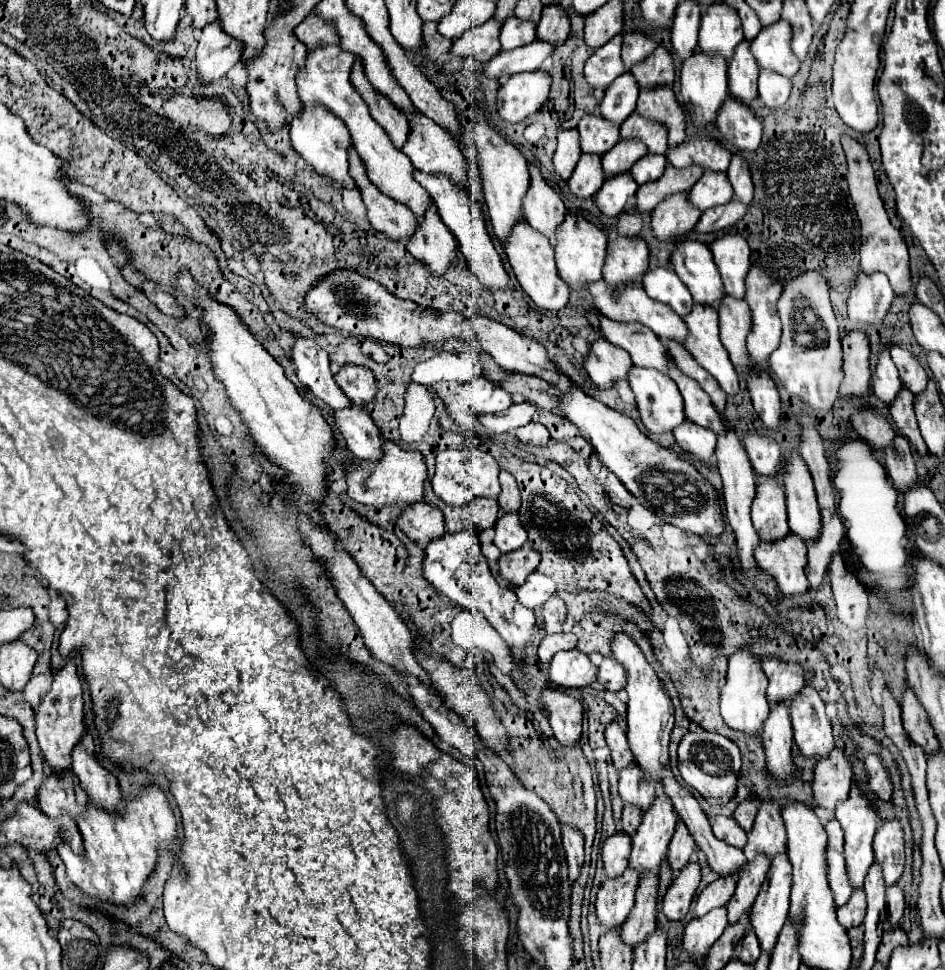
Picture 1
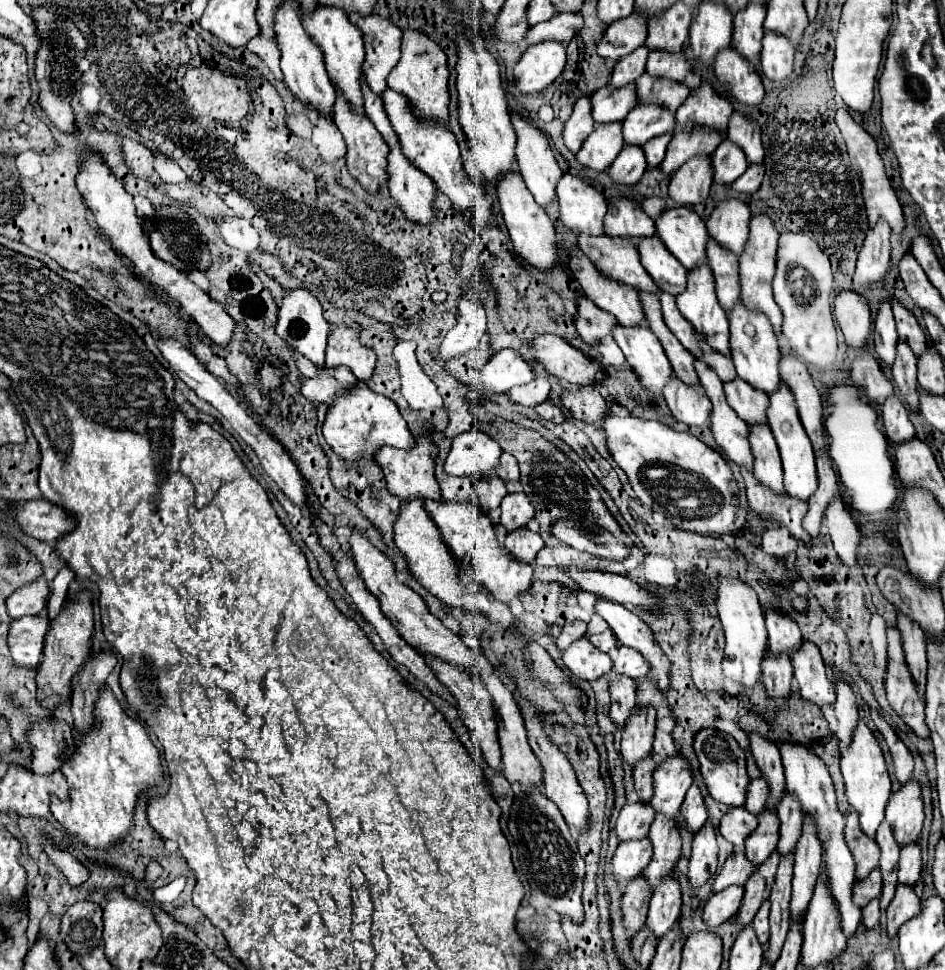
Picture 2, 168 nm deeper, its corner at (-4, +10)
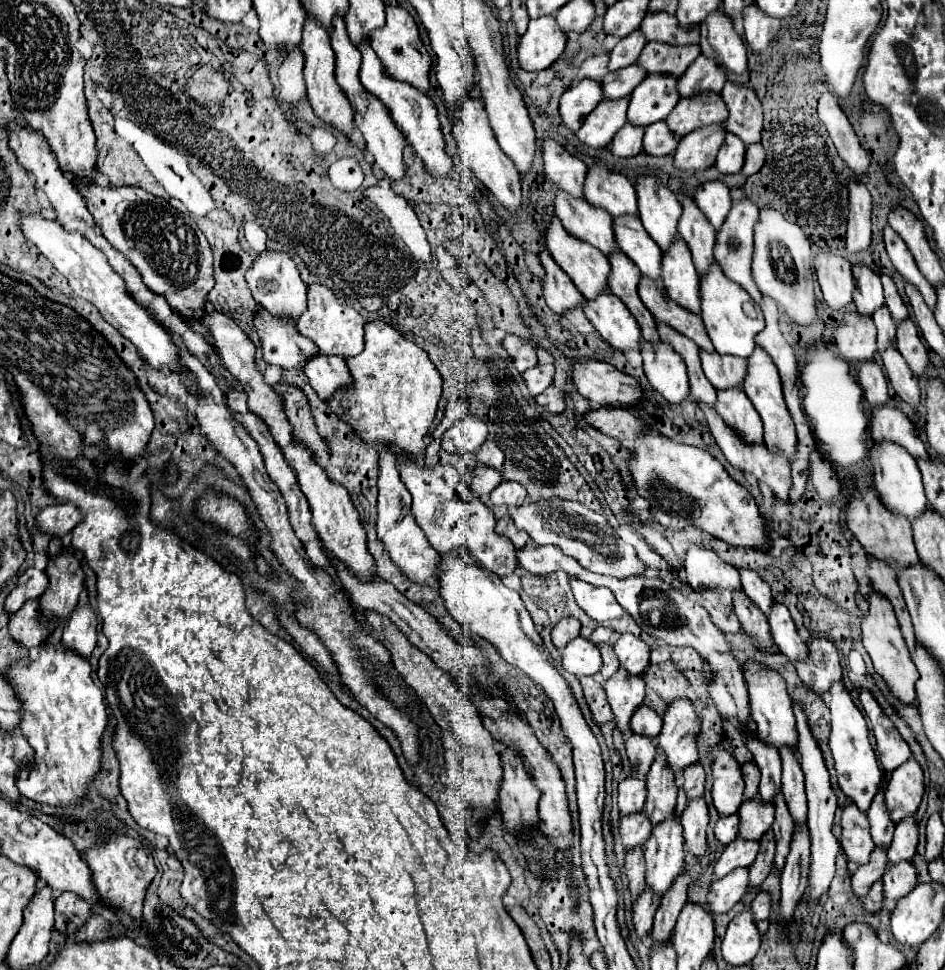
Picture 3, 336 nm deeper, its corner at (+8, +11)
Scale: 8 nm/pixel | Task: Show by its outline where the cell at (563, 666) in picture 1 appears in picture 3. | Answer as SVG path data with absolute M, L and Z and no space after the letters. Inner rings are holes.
M576 637L564 647L564 669L574 675L596 675L602 669L600 649L586 637Z

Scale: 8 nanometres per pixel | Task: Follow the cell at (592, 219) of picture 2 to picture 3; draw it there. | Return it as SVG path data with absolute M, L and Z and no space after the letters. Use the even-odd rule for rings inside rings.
M550 137L542 139L540 149L544 157L546 175L552 179L552 183L574 197L582 197L586 165L578 157L570 155L558 141Z

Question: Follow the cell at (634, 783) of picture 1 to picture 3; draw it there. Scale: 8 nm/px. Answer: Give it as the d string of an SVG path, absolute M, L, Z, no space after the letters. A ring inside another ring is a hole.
M620 667L610 679L604 683L608 703L616 717L616 723L622 731L630 729L630 717L644 701L644 681L640 675L628 673Z

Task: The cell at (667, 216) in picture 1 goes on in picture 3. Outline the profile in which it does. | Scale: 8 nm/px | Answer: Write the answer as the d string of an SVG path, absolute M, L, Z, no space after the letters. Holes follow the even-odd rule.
M706 125L688 133L676 153L674 163L680 171L700 171L714 165L718 149L726 137L726 125Z

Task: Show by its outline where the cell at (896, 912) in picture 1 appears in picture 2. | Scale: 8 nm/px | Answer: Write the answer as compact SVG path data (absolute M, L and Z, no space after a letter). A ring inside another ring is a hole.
M906 846L906 850L900 852L900 862L898 862L898 884L914 886L920 878L922 870L922 854L920 846Z

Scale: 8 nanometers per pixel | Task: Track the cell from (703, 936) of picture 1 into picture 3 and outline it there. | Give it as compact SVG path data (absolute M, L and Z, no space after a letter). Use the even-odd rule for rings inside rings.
M738 867L712 883L708 893L708 911L726 913L748 893L748 867Z

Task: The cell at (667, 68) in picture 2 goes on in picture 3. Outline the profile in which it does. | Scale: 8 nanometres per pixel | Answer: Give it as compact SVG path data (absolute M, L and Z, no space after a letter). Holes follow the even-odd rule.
M662 11L648 13L640 29L648 41L664 41L664 43L698 43L700 41L700 33L696 27L682 29L674 15L668 15Z

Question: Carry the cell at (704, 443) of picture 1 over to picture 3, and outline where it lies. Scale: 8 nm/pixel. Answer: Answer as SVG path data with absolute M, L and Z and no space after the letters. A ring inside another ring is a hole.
M640 339L644 373L650 385L664 395L668 403L680 403L688 397L688 373L682 357L664 341L650 343Z

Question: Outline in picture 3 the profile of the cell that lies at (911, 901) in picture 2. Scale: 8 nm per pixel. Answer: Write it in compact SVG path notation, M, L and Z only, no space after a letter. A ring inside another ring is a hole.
M900 861L898 865L890 865L890 869L884 873L884 899L900 899L910 889L916 887L916 867L912 861Z

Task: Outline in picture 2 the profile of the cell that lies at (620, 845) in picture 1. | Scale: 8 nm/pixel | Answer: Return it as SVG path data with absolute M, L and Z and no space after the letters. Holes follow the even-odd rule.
M642 802L626 804L616 820L618 840L628 842L628 840L646 838L652 820L654 820L654 814L650 814L650 804L642 804Z

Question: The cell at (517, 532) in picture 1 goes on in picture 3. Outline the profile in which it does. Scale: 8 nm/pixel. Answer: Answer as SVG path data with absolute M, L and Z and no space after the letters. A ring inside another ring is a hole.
M502 481L498 487L492 489L490 501L492 505L506 505L506 507L518 507L526 499L526 489L516 481Z

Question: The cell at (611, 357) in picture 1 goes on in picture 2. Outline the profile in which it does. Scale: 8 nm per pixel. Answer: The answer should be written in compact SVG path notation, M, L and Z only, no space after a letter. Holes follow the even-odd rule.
M584 296L578 302L578 318L574 320L574 324L586 344L600 344L602 338L612 336L614 328L618 326L618 322L612 314L598 310L598 306L594 306Z

